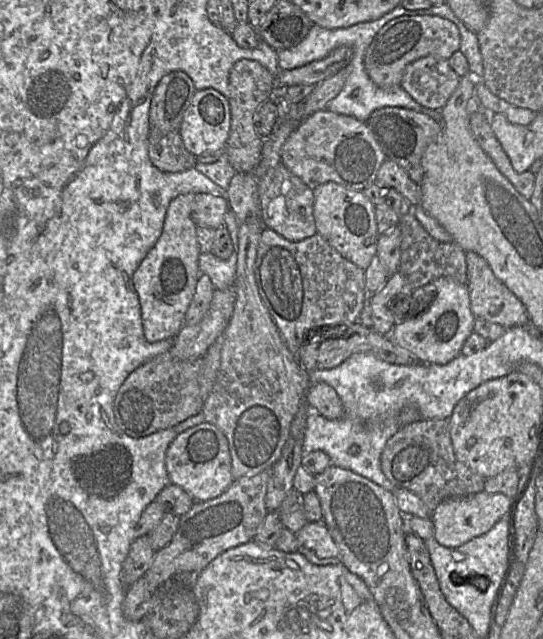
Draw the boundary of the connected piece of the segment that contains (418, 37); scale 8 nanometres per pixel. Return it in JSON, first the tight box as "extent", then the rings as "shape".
{"extent":[364,16,460,88],"shape":[[[401,16],[384,25],[365,52],[364,67],[370,79],[381,88],[399,87],[406,67],[427,56],[448,60],[460,50],[456,25],[440,16]]]}

